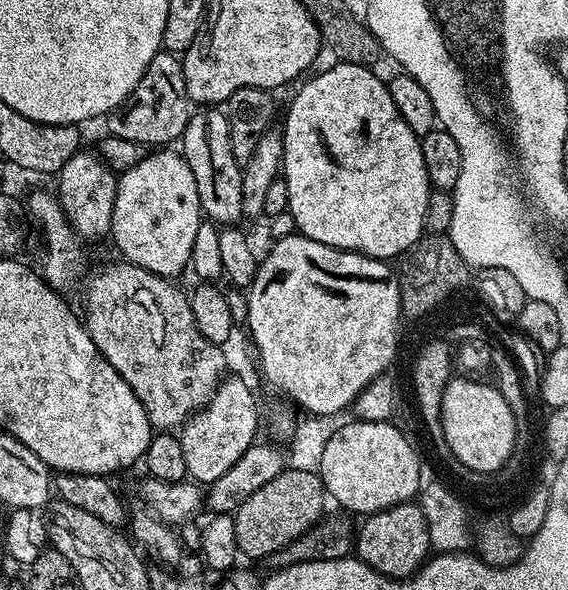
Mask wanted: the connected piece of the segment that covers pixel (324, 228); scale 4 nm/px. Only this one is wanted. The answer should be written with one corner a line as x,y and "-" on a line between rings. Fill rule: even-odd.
337,61
336,66
316,74
296,95
288,106
288,115
284,118
284,160
282,163
282,176
286,180
286,188
290,188
290,200
288,211
294,216
296,228
299,233
310,240
318,240
327,246
333,246
339,250
350,250
353,254
364,254
368,258
392,260
411,248
424,234
424,217
426,216
426,200
430,193
428,177
426,176
426,164
422,164
422,148
420,138
414,132
410,132
410,124
402,120
394,100
390,96
385,79
379,78
375,69

